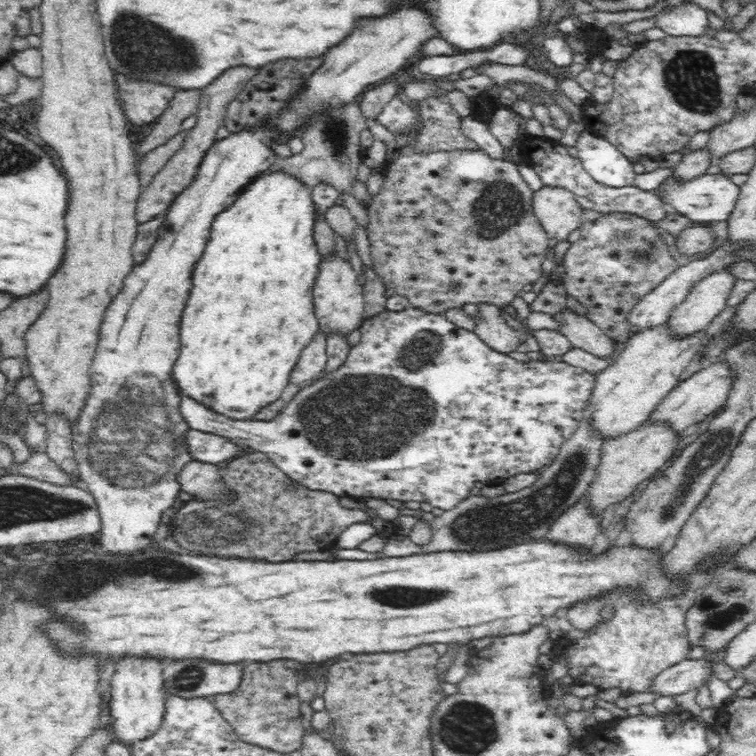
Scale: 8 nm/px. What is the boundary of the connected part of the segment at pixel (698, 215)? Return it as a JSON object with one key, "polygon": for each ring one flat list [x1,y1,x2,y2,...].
{"polygon":[[704,174,684,184,673,184,671,177,665,179,657,188,661,200,670,203,677,212,699,224,722,222,729,218,740,196,740,186,732,182,726,174]]}

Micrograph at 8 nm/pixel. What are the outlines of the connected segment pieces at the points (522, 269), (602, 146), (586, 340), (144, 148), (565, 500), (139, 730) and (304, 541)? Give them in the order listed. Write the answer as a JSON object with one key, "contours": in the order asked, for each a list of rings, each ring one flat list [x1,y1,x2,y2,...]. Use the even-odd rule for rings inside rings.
{"contours":[[[404,150,395,160,391,162,381,161,379,166,381,166,384,180,382,180,380,192,373,196,367,206,368,226,366,226,365,232,370,242,370,254,374,262,374,270,382,277,386,288,394,290,394,295,408,298,412,306,425,312,441,315,444,309,462,308,467,303,486,302,502,308,504,305,509,305,526,284,533,284,534,281,540,279,543,273,541,264,545,260,549,248,549,235,533,213,533,190,518,173,516,163,504,158,495,159,481,150,436,151,427,154]],[[583,131,575,146,583,170,593,181,612,188,634,186,633,163,610,141]],[[564,307,552,317,559,331,565,334,576,348,581,348,596,358,612,360,615,355,614,341,606,336,588,316,582,316]],[[202,90,176,91,166,110,154,122,150,135,135,145,135,152,142,156,180,135,182,122,197,114,201,96]],[[583,419,576,432,562,444,558,456,540,472,531,486,496,498,470,496,455,508,431,520,434,537,429,546,422,548,422,554,490,552,530,540,544,540,552,524,584,499,595,477,601,446,601,438,589,430,587,420]],[[146,660,146,664,122,664,122,668,116,670,114,678,112,678,110,702,110,718,112,724,108,726,111,736,118,743,130,748,132,745,152,738,164,720,165,702,167,698,164,679,162,678,162,664,154,664,154,660]],[[260,452,250,453,244,456,232,458,226,463,226,468,221,470,221,478,226,485,225,498,223,490,214,498,210,496,197,496,196,499,182,504,182,508,175,510,175,514,168,523,168,529,172,534,174,544,182,553,197,554,198,556,223,557,224,559,244,558,244,560,266,560,266,562,288,562,296,560,300,552,318,552,320,550,320,538,332,538,332,542,324,542,324,552,331,551,334,546,336,534,343,532,355,522,370,522,378,533,392,535,394,527,392,522,382,518,369,516,365,510,348,510,340,504,340,497,330,492,311,490,289,478,281,472,266,454]]]}

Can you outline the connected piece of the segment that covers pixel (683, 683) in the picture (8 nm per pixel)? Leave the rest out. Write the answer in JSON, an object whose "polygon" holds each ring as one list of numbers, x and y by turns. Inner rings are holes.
{"polygon":[[723,650,712,655,704,655,700,660,687,659,664,672,657,674,647,690,658,696,678,696,689,690,700,688,712,676,709,660,721,660]]}

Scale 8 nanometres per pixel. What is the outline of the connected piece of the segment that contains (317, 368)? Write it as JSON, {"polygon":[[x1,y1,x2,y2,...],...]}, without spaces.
{"polygon":[[316,333,302,351,296,368,290,374,290,383,304,385,321,375,328,362,326,346,326,334]]}

